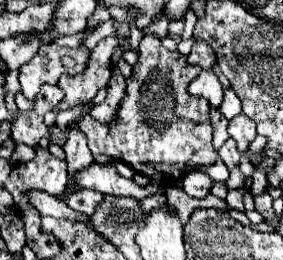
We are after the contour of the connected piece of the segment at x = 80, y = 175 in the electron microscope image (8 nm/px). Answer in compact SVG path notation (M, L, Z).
M92 162L88 168L82 168L74 174L74 180L78 188L90 188L98 190L102 194L114 194L114 196L134 196L134 198L146 198L156 192L164 192L164 186L150 182L148 186L138 186L128 178L122 178L112 166L100 166Z

